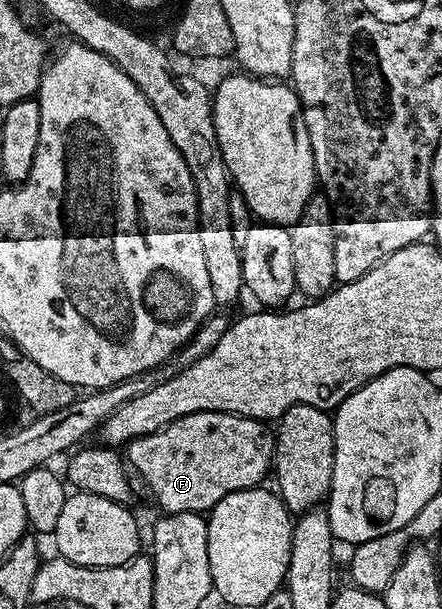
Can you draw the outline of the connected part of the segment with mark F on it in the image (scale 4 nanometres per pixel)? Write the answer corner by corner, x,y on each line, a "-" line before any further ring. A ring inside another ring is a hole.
191,413
158,433
127,442
126,461
148,484
164,515
207,514
232,493
255,489
274,465
274,441
265,422
232,413

